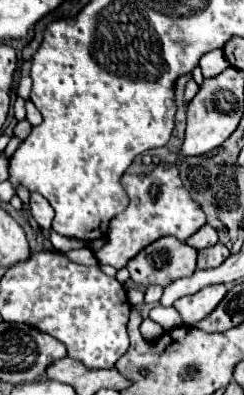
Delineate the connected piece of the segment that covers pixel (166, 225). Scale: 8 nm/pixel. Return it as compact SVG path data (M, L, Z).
M159 163L149 173L123 175L121 185L125 187L131 203L121 215L113 217L107 233L107 243L99 251L95 251L99 265L123 269L137 253L141 253L143 247L151 245L153 241L167 235L185 241L205 225L205 213L199 203L189 195L189 191L185 191L183 181L179 177L179 169L175 165Z

